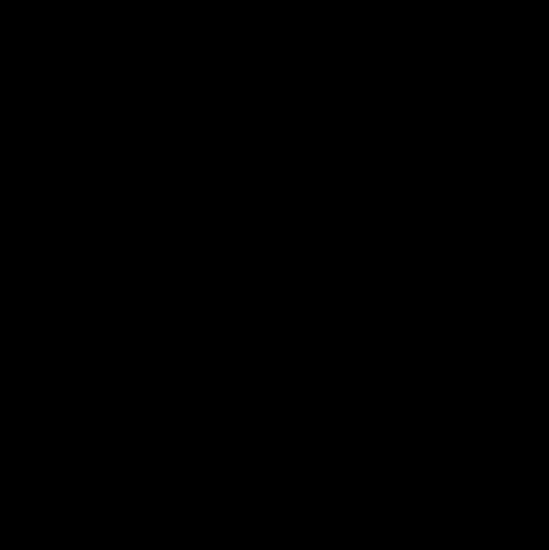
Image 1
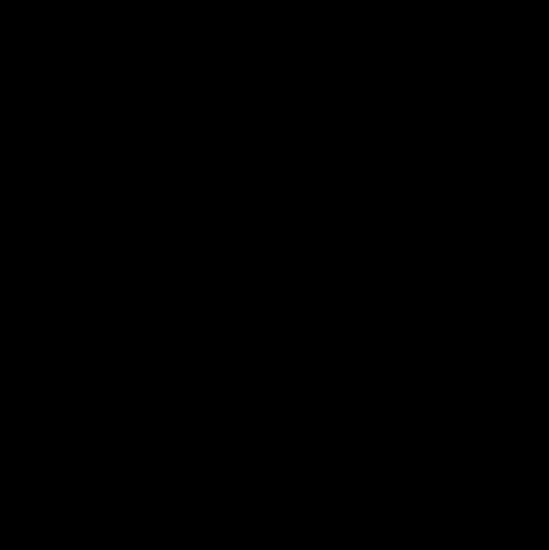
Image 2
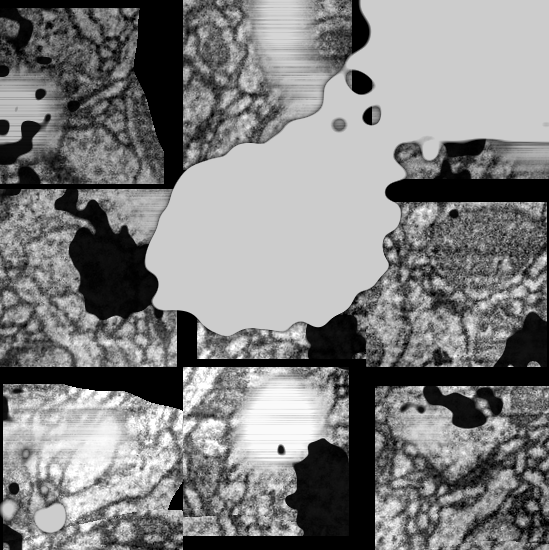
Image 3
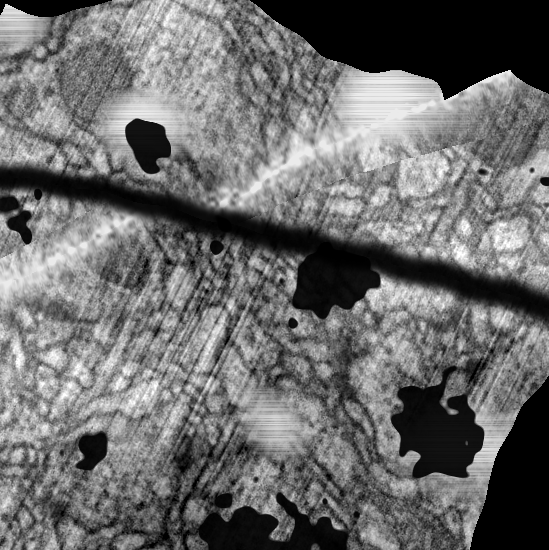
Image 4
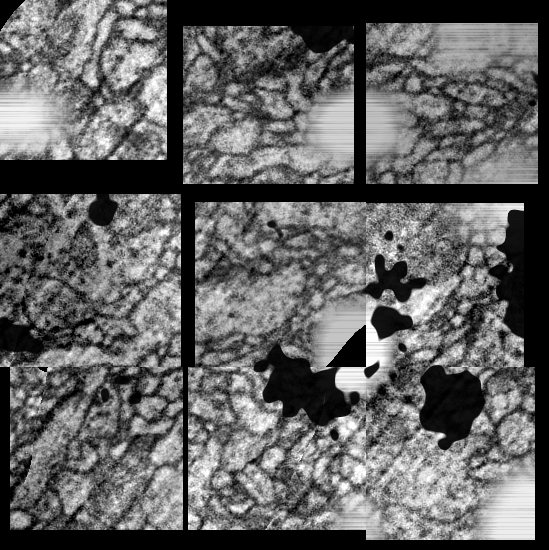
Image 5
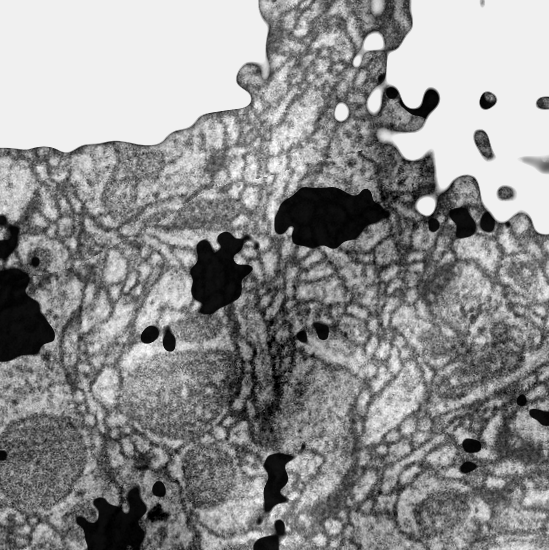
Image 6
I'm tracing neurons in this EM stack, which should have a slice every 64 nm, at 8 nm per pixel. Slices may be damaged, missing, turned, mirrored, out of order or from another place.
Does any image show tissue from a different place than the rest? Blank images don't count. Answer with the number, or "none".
none

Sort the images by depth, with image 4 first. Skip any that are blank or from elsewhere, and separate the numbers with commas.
4, 3, 6, 5

